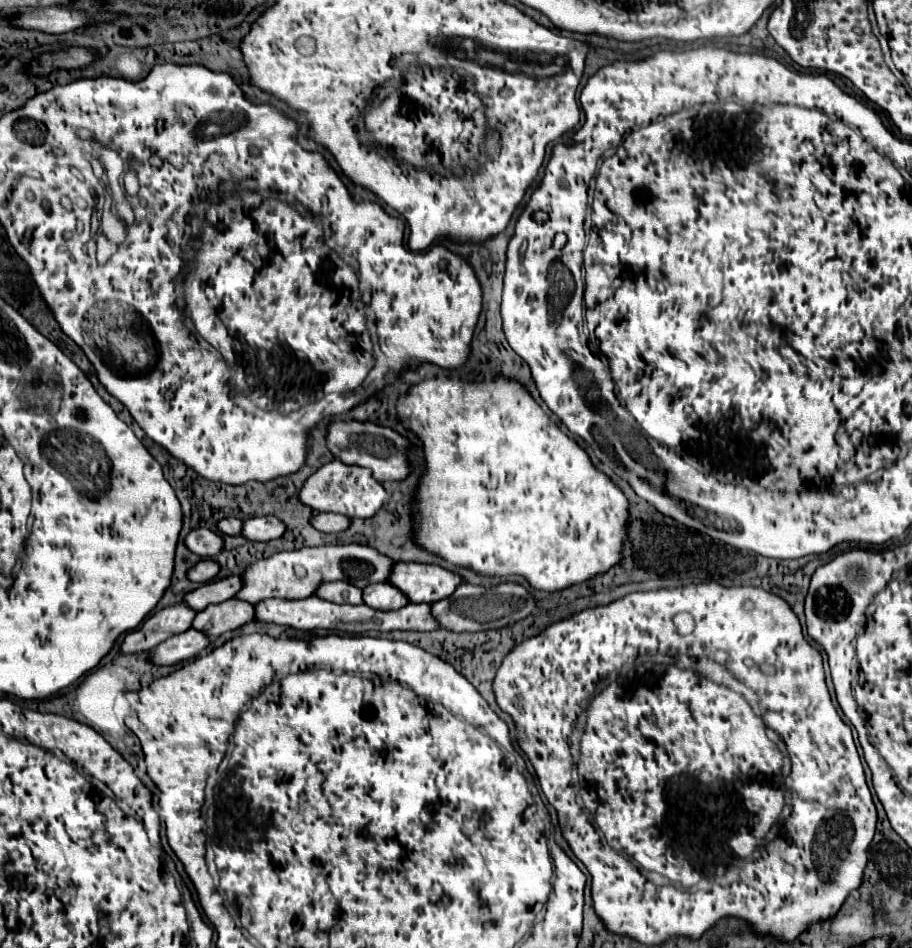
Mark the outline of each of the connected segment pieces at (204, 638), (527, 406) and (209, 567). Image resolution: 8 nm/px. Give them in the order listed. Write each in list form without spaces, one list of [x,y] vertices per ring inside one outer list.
[[[188,629],[186,633],[180,633],[176,637],[170,637],[164,643],[160,643],[150,653],[152,653],[152,661],[156,665],[174,665],[174,663],[200,655],[208,645],[210,645],[208,635],[204,635],[196,629]]]
[[[428,379],[428,381],[424,381],[424,383],[420,383],[420,385],[416,385],[412,391],[408,391],[408,395],[406,397],[402,397],[402,401],[400,401],[400,405],[398,405],[398,409],[400,409],[400,413],[402,413],[402,419],[404,419],[404,425],[408,427],[408,429],[412,429],[420,439],[422,439],[422,445],[424,445],[424,455],[426,455],[426,473],[422,475],[422,479],[420,479],[420,487],[418,487],[418,501],[416,501],[416,507],[414,507],[414,519],[416,519],[416,529],[414,529],[414,535],[416,535],[416,543],[418,545],[422,545],[424,549],[428,549],[428,551],[432,551],[432,553],[436,553],[436,555],[440,555],[440,557],[444,557],[446,561],[450,561],[450,563],[454,563],[454,565],[462,565],[462,567],[468,567],[468,569],[474,569],[476,573],[480,573],[480,575],[496,575],[496,577],[504,577],[504,575],[522,575],[522,577],[526,577],[528,581],[530,581],[530,585],[534,587],[534,589],[544,589],[544,591],[558,591],[558,589],[565,589],[568,585],[574,585],[574,583],[580,583],[580,581],[586,581],[586,579],[590,579],[590,577],[594,577],[594,575],[598,575],[598,573],[604,573],[604,571],[608,571],[612,565],[616,565],[618,561],[620,561],[620,557],[622,557],[622,549],[624,545],[624,541],[626,541],[626,525],[624,525],[624,521],[628,519],[628,513],[626,513],[626,509],[628,509],[628,501],[626,501],[626,497],[624,497],[624,493],[604,475],[604,473],[600,473],[598,469],[594,469],[594,465],[592,465],[592,461],[590,461],[590,457],[586,455],[586,451],[582,449],[582,447],[578,447],[578,443],[576,441],[572,441],[572,439],[568,439],[568,435],[536,405],[536,401],[526,393],[526,389],[524,387],[520,387],[516,381],[506,381],[506,379],[500,379],[500,381],[492,381],[492,383],[462,383],[462,381],[450,381],[450,379]]]
[[[202,559],[196,567],[188,571],[188,579],[194,583],[208,583],[212,581],[220,571],[220,565],[214,559]]]

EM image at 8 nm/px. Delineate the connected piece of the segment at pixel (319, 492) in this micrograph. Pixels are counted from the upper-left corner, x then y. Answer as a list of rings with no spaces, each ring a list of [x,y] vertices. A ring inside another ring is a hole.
[[[334,459],[326,465],[322,465],[314,475],[308,477],[304,487],[300,489],[300,501],[304,505],[310,505],[316,511],[328,511],[328,513],[340,513],[346,517],[374,517],[382,505],[386,503],[386,489],[382,483],[378,483],[372,473],[358,465],[344,465],[340,459]]]

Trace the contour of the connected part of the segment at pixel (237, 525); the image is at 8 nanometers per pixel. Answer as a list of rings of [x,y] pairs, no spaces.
[[[226,517],[218,523],[218,531],[224,535],[240,535],[242,533],[242,519]]]

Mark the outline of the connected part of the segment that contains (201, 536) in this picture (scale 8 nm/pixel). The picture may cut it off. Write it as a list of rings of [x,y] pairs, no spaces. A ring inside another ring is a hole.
[[[194,529],[186,539],[186,547],[200,555],[200,557],[214,557],[224,549],[224,539],[220,533],[210,531],[210,529]]]

